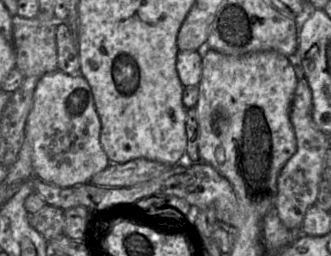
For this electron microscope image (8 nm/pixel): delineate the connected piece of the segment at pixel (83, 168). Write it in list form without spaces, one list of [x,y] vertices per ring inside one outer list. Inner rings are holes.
[[[57,69],[39,79],[25,127],[25,137],[32,147],[34,176],[59,187],[89,183],[94,175],[110,164],[100,143],[100,132],[101,121],[96,110],[94,95],[85,77],[81,74],[70,75]]]

